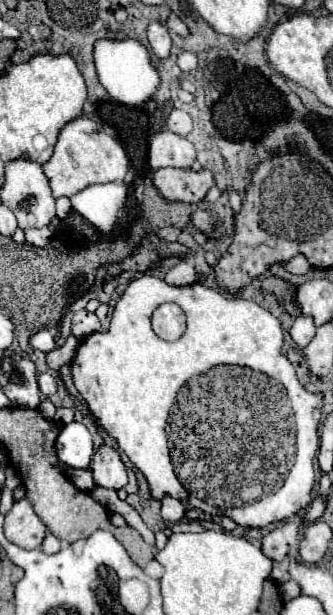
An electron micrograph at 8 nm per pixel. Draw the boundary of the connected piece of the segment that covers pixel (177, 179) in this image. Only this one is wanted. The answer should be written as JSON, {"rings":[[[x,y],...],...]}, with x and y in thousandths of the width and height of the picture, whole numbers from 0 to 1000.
{"rings":[[[486,273],[462,280],[456,293],[498,325],[541,325],[565,332],[607,328],[625,309],[649,299],[643,283],[619,273],[595,280],[583,280],[577,273]]]}

